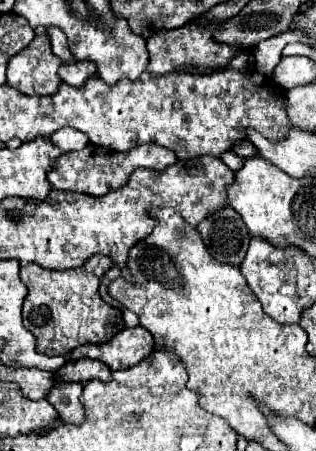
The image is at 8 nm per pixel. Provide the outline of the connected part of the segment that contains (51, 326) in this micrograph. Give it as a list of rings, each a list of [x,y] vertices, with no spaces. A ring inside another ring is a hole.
[[[92,256],[84,268],[74,268],[74,270],[46,270],[38,264],[24,264],[20,266],[20,278],[28,288],[28,296],[24,300],[24,326],[34,334],[36,338],[36,348],[40,354],[46,356],[68,356],[74,348],[84,346],[84,344],[104,344],[108,342],[114,334],[118,334],[124,328],[124,318],[122,310],[112,308],[106,304],[100,294],[98,294],[98,284],[100,278],[114,266],[114,262],[106,256]]]

